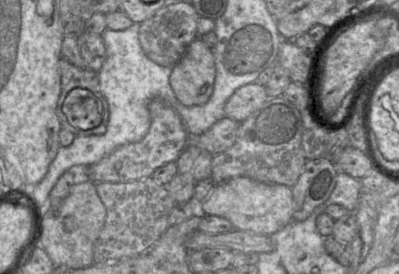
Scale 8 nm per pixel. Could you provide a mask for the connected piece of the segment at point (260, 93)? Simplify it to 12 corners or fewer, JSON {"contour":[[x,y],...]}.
{"contour":[[264,85],[238,88],[225,115],[239,123],[269,99]]}

